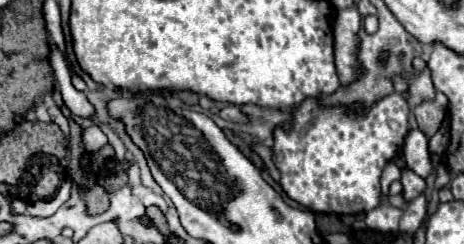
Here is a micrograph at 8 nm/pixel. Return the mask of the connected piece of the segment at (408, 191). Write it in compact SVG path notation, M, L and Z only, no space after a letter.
M403 168L403 170L401 170L401 184L403 184L403 196L405 196L407 200L413 200L413 198L417 198L421 192L427 190L425 178L417 176L417 174L415 174L413 170L409 170L409 168Z

